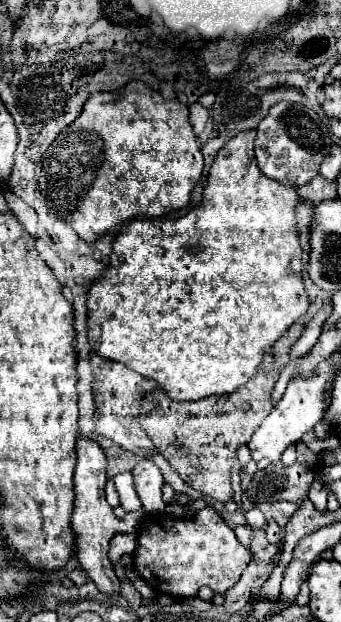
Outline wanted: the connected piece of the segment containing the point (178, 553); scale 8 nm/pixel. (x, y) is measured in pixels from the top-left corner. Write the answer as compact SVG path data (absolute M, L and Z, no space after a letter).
M214 508L200 510L194 518L180 520L168 514L150 516L138 530L138 548L134 552L136 572L158 592L172 596L196 596L202 586L224 594L232 588L244 568L250 564L252 554L244 548L234 530Z

